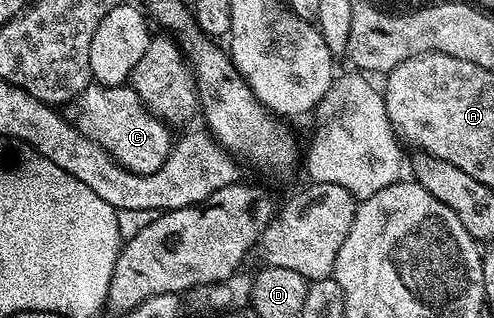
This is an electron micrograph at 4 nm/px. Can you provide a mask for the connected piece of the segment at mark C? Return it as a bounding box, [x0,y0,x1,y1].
[65,82,173,174]

